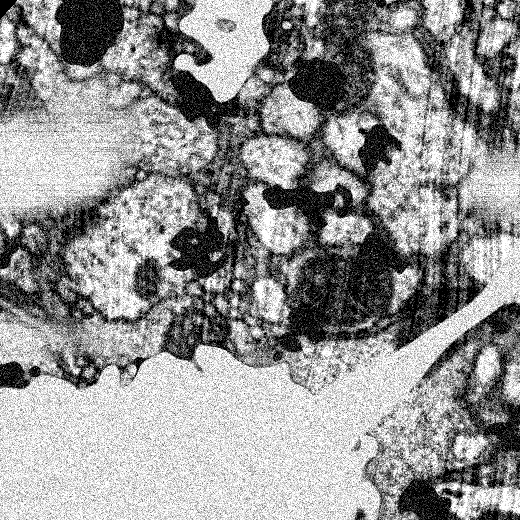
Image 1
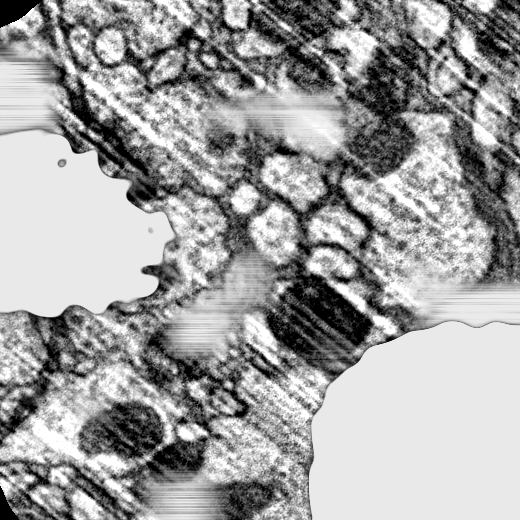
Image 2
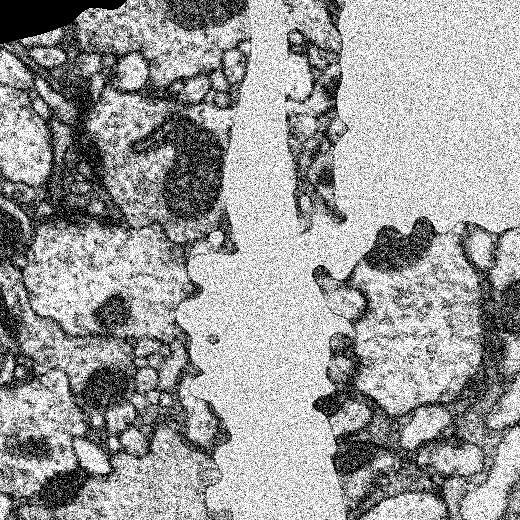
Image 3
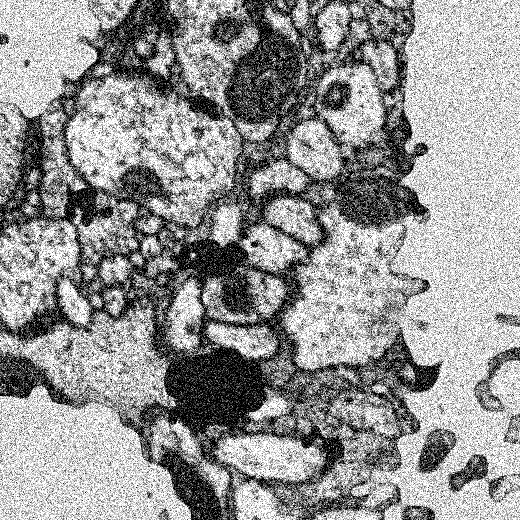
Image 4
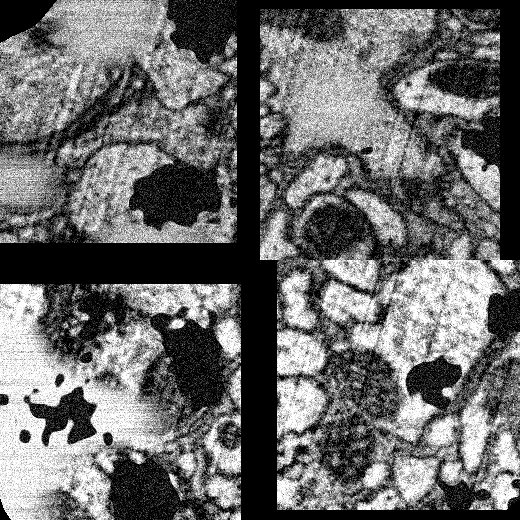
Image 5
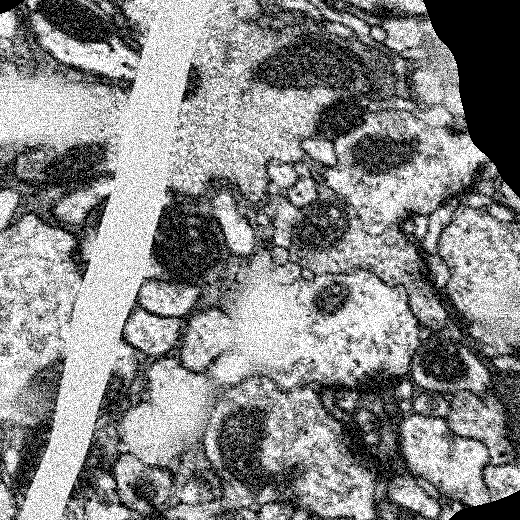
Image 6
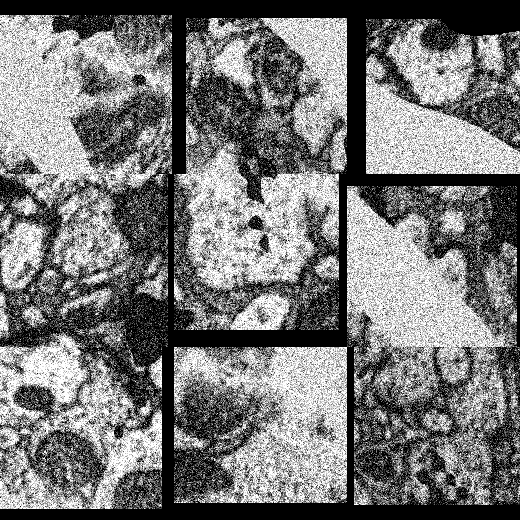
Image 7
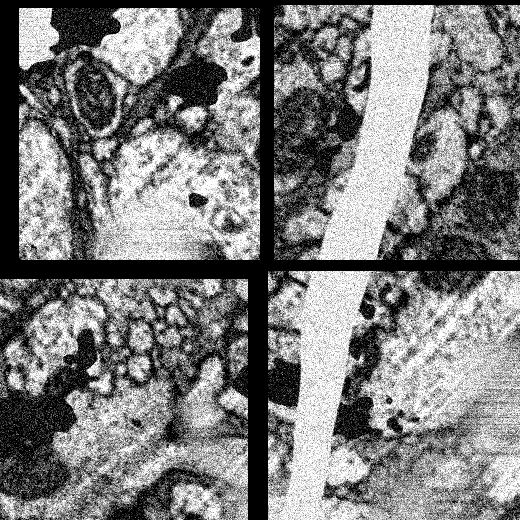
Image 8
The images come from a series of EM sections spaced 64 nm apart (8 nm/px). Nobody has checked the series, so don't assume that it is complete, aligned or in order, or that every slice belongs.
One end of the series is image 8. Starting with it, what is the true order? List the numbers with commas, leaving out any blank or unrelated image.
8, 4, 5, 3, 6, 2, 7, 1

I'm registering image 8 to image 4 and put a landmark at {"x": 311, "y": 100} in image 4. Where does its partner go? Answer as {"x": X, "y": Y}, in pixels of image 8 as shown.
{"x": 348, "y": 153}

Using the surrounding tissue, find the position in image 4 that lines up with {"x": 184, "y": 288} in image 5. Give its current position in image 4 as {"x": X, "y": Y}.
{"x": 189, "y": 148}

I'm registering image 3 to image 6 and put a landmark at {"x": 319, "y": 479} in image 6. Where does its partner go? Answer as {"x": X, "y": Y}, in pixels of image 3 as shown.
{"x": 138, "y": 130}

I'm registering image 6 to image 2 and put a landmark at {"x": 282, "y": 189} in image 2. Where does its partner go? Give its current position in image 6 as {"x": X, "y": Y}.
{"x": 190, "y": 375}

